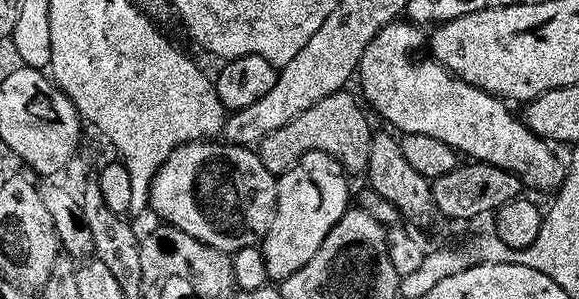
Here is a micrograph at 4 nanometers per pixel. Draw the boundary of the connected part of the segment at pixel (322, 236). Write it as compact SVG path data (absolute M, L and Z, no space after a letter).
M317 152L304 154L301 162L285 178L280 178L276 212L264 234L263 254L265 264L269 266L270 278L292 279L304 265L311 263L319 247L323 247L327 235L331 235L331 231L351 208L350 178L342 162L336 156L328 157L325 153Z

